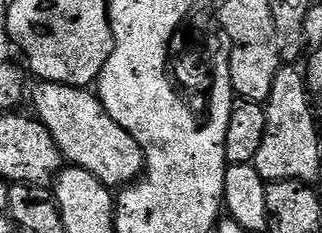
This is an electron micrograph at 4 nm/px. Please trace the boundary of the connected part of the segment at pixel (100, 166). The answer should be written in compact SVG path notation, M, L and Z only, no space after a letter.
M61 83L36 84L38 87L31 91L31 103L36 118L55 137L55 143L59 145L62 156L72 166L82 167L84 171L90 171L95 178L104 183L110 189L121 189L126 185L132 185L141 178L145 169L145 154L143 149L107 113L100 98L92 90L80 87L65 87Z

